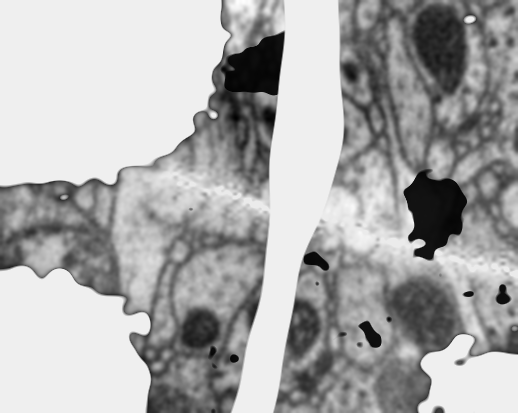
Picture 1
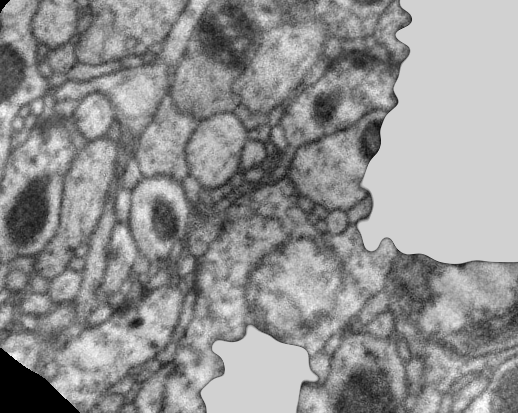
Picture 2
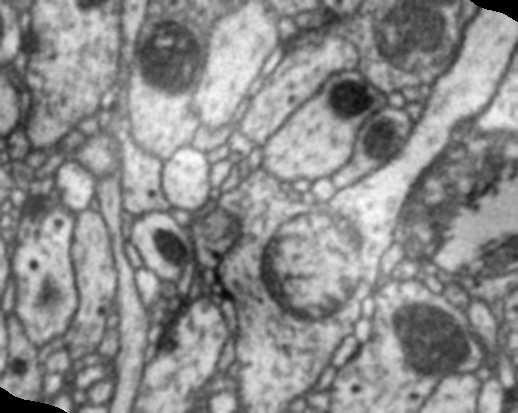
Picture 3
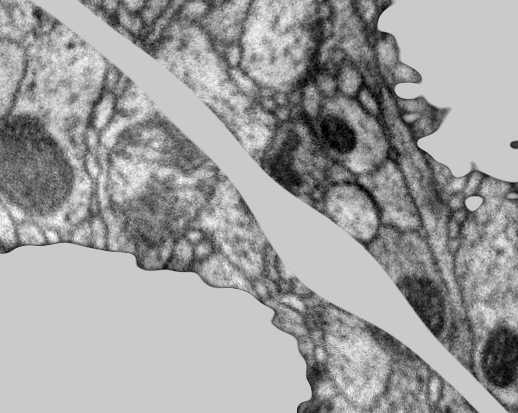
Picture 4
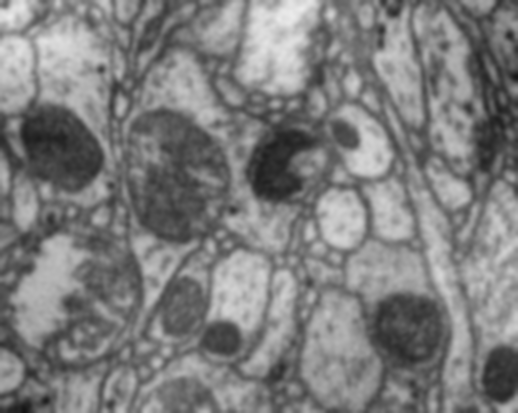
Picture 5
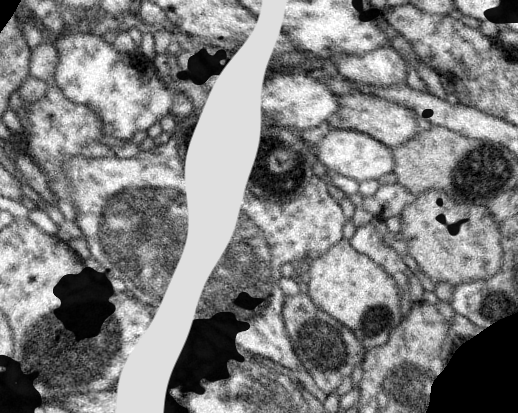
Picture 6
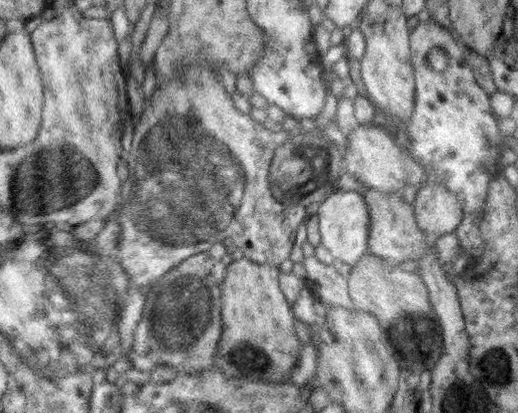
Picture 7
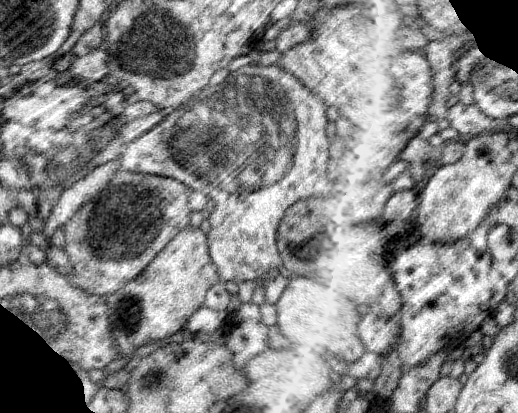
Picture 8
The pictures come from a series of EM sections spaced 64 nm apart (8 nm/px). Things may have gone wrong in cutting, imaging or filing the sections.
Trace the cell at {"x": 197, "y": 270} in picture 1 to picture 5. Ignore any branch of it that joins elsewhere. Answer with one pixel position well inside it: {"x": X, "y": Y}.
{"x": 240, "y": 285}

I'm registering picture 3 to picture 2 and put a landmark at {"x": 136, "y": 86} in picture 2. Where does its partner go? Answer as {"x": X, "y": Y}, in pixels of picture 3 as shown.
{"x": 99, "y": 150}

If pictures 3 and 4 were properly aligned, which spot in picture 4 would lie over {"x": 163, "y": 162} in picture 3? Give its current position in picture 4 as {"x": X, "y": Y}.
{"x": 378, "y": 219}

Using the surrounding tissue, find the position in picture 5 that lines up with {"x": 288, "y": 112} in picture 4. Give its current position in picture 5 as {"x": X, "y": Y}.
{"x": 284, "y": 114}

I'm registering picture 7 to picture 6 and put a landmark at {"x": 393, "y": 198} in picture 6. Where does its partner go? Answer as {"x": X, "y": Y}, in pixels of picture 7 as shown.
{"x": 330, "y": 283}

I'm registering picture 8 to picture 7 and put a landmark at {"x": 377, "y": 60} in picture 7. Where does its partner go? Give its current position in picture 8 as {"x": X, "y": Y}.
{"x": 456, "y": 180}

